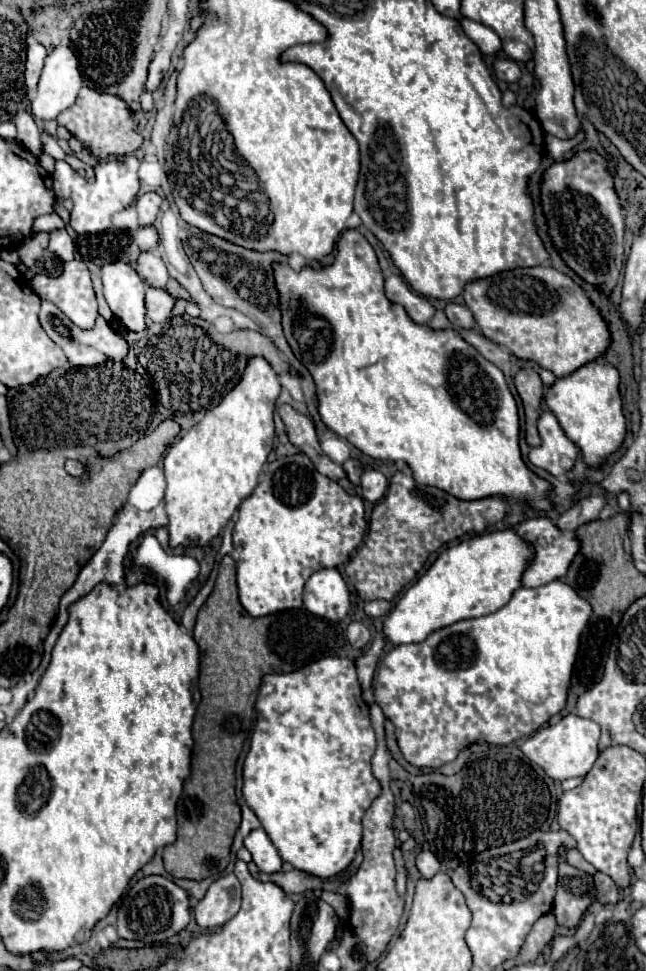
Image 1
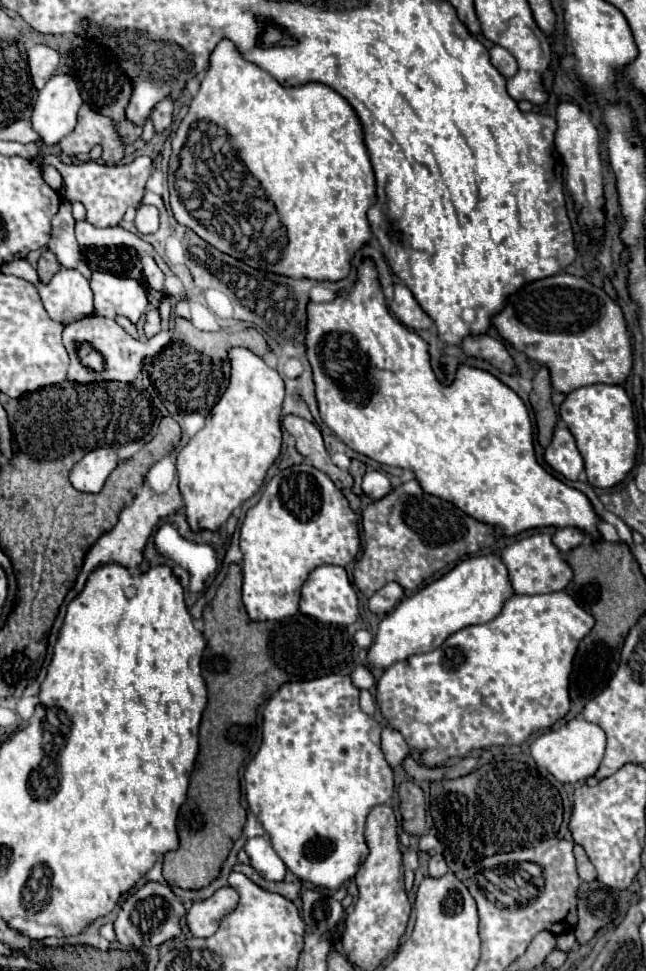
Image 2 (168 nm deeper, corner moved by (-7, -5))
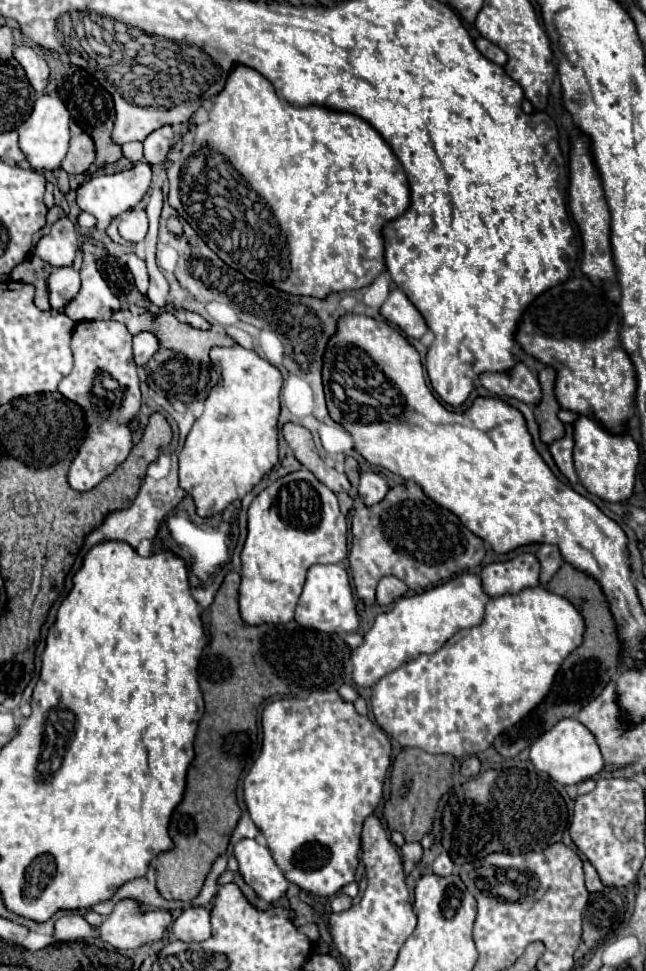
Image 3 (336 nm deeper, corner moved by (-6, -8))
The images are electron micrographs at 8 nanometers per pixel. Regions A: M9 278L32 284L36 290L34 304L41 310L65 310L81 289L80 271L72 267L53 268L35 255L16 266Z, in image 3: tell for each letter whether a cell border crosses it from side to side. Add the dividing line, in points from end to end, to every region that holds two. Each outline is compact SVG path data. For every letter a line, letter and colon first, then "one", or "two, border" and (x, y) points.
A: two, border (53, 268), (47, 278), (48, 303), (52, 308)

